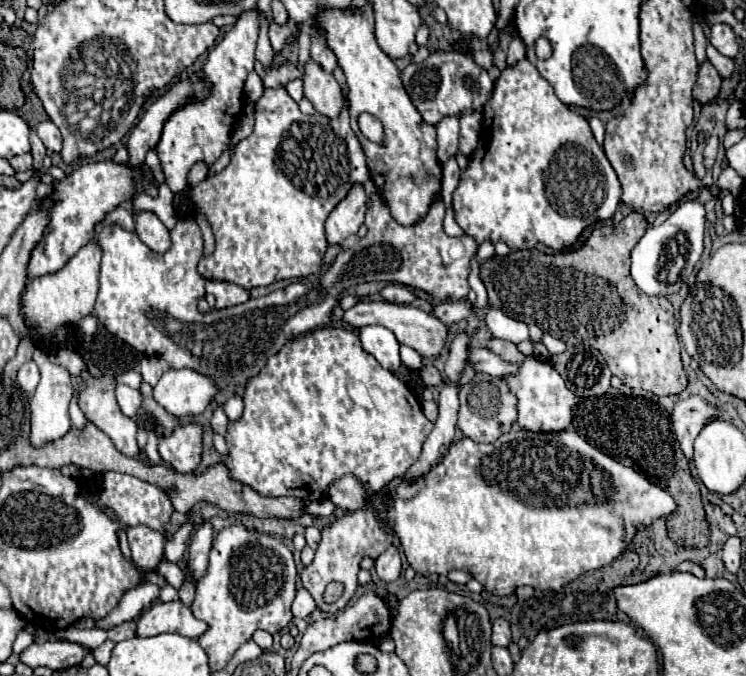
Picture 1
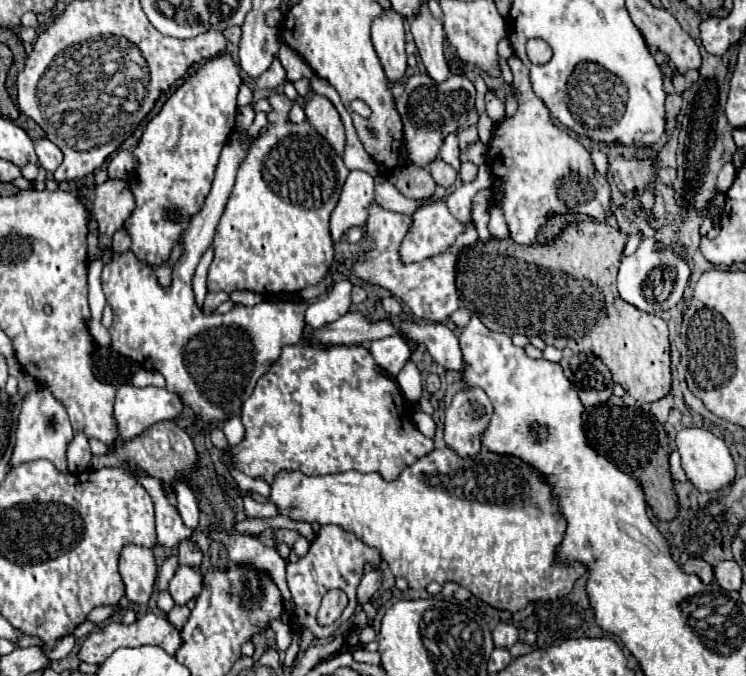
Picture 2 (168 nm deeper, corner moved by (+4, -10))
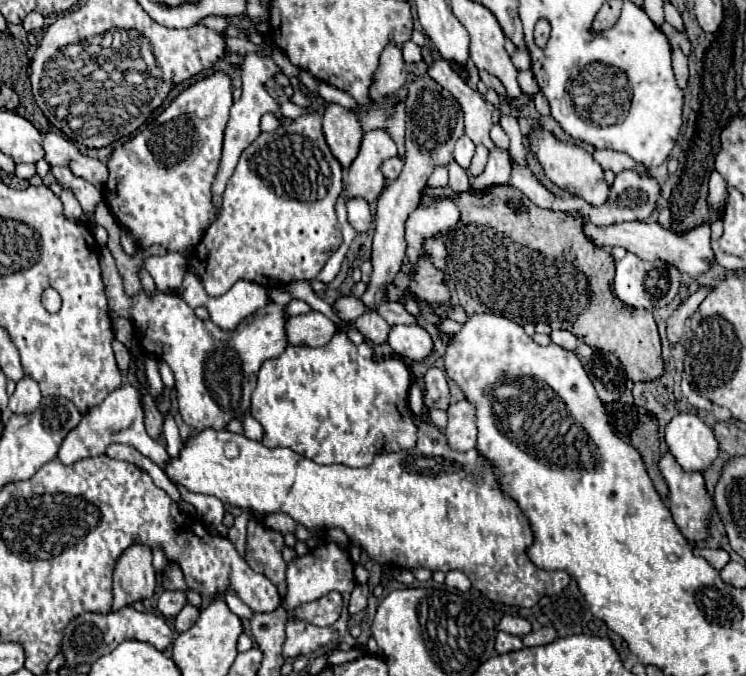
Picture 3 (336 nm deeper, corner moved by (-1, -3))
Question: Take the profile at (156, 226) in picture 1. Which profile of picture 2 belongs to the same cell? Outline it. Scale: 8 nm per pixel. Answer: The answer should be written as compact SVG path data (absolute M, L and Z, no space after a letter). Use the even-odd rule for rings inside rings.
M211 58L171 94L161 112L153 116L143 130L139 144L133 148L137 168L135 180L129 184L135 198L135 210L123 224L133 240L131 252L139 260L149 264L167 262L173 246L181 244L185 226L189 226L191 218L201 210L209 194L219 154L233 132L239 86L241 72L233 58ZM169 210L177 212L177 218L169 218Z

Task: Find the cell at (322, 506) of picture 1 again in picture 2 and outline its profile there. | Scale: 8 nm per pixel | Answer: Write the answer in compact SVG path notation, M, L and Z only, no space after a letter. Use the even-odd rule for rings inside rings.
M247 496L245 500L245 514L249 518L271 518L277 514L277 508L271 502L263 502L257 496Z

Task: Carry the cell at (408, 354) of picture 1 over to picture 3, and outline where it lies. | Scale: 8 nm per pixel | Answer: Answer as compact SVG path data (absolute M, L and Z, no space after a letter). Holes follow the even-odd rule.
M414 377L414 383L412 383L410 395L408 395L408 403L410 403L410 409L414 415L420 415L420 411L422 411L422 397L424 397L424 393L422 393L420 385L416 383L416 377Z

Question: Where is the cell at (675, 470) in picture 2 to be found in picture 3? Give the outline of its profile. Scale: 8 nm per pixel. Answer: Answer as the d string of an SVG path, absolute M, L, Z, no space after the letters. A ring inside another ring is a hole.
M664 453L664 457L660 459L660 469L662 469L662 475L670 487L670 513L674 517L674 523L678 525L680 533L688 539L688 541L700 541L706 537L706 525L708 525L708 515L710 515L710 507L712 507L712 501L710 501L710 495L704 487L704 477L702 473L686 473L678 461L674 459L672 453Z

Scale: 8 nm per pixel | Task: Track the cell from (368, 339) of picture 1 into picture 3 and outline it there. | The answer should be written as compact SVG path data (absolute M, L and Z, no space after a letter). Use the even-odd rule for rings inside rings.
M394 325L388 335L388 345L410 365L430 355L432 337L420 325Z

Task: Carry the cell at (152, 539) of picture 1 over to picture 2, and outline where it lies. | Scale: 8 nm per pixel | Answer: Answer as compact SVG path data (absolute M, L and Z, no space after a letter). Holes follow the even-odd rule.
M129 544L121 550L119 574L125 584L125 598L133 604L147 604L155 584L155 558L151 548Z

